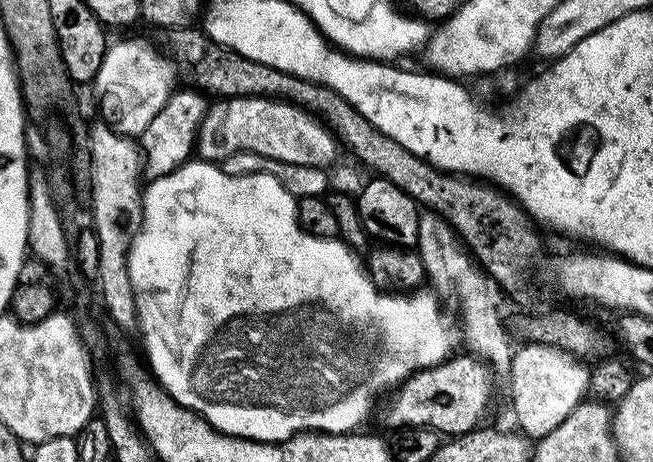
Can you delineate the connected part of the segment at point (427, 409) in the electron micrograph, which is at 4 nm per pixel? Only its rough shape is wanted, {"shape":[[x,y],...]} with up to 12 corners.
{"shape":[[456,354],[399,385],[389,422],[473,431],[490,372]]}

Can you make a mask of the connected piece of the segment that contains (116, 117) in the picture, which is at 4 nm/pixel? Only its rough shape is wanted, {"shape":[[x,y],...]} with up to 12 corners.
{"shape":[[144,40],[109,43],[99,119],[139,138],[173,94],[173,61]]}

